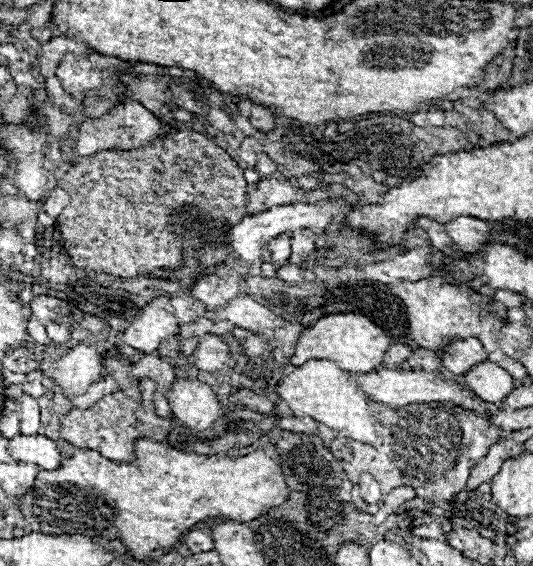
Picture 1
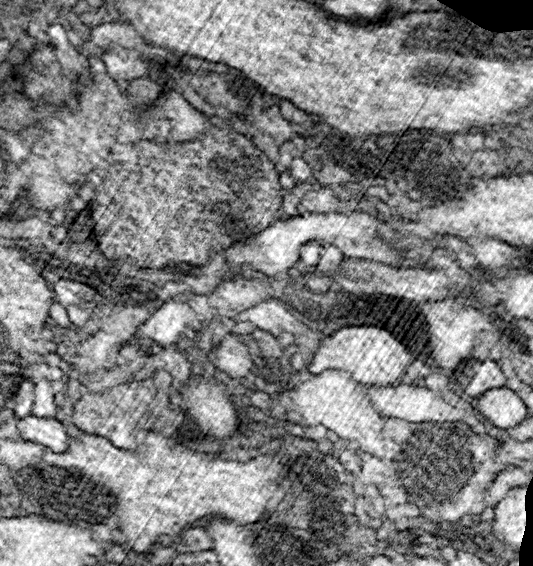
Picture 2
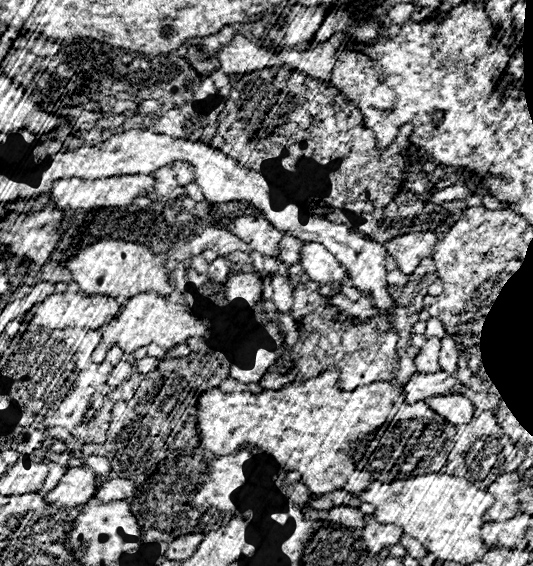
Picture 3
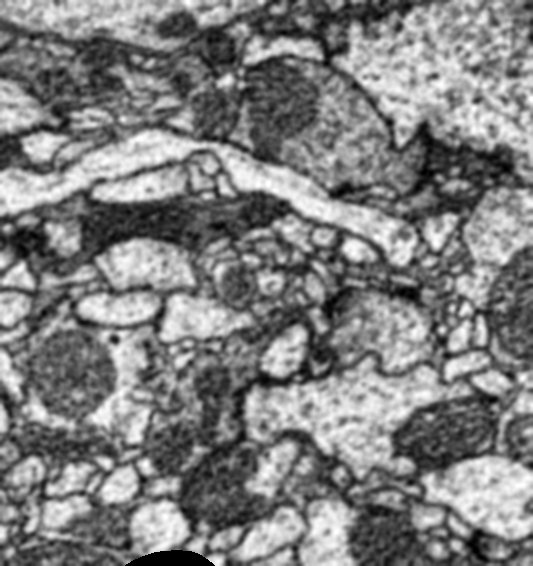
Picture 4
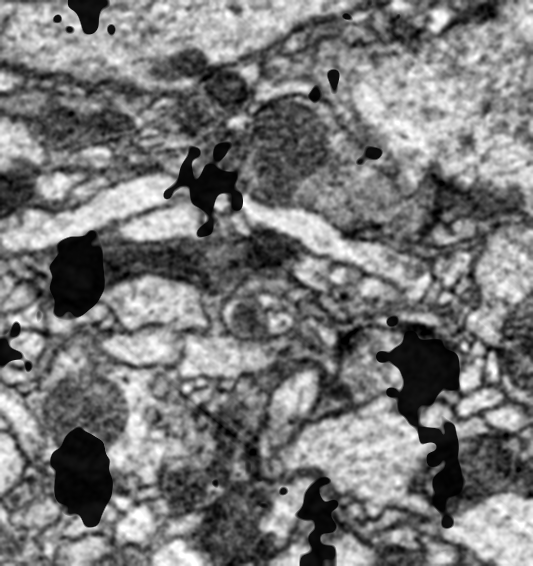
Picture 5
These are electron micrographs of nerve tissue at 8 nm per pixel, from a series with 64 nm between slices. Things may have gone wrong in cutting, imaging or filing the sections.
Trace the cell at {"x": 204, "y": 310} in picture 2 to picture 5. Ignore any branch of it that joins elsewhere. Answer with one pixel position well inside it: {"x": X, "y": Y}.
{"x": 338, "y": 274}

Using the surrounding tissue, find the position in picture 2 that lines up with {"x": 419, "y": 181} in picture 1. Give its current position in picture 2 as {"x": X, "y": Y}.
{"x": 454, "y": 202}

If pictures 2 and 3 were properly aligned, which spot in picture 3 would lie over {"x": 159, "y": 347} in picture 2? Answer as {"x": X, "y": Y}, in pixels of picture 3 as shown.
{"x": 322, "y": 288}

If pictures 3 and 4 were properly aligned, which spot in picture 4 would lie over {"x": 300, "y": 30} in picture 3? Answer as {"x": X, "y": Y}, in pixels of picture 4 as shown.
{"x": 316, "y": 17}

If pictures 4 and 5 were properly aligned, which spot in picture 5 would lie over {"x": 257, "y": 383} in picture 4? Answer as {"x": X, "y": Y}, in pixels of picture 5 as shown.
{"x": 269, "y": 422}

